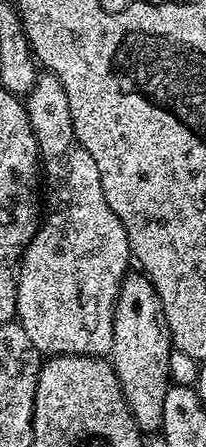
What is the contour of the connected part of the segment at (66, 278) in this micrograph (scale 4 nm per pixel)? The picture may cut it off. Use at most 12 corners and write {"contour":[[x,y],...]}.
{"contour":[[67,92],[24,99],[43,214],[19,258],[38,354],[113,353],[131,266]]}

